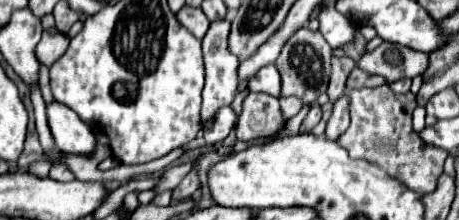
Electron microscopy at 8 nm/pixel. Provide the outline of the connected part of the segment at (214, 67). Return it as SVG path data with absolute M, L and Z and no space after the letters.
M229 20L211 22L203 38L203 58L205 58L205 88L201 110L203 122L209 122L221 106L231 104L237 94L239 60L227 52L227 34Z

